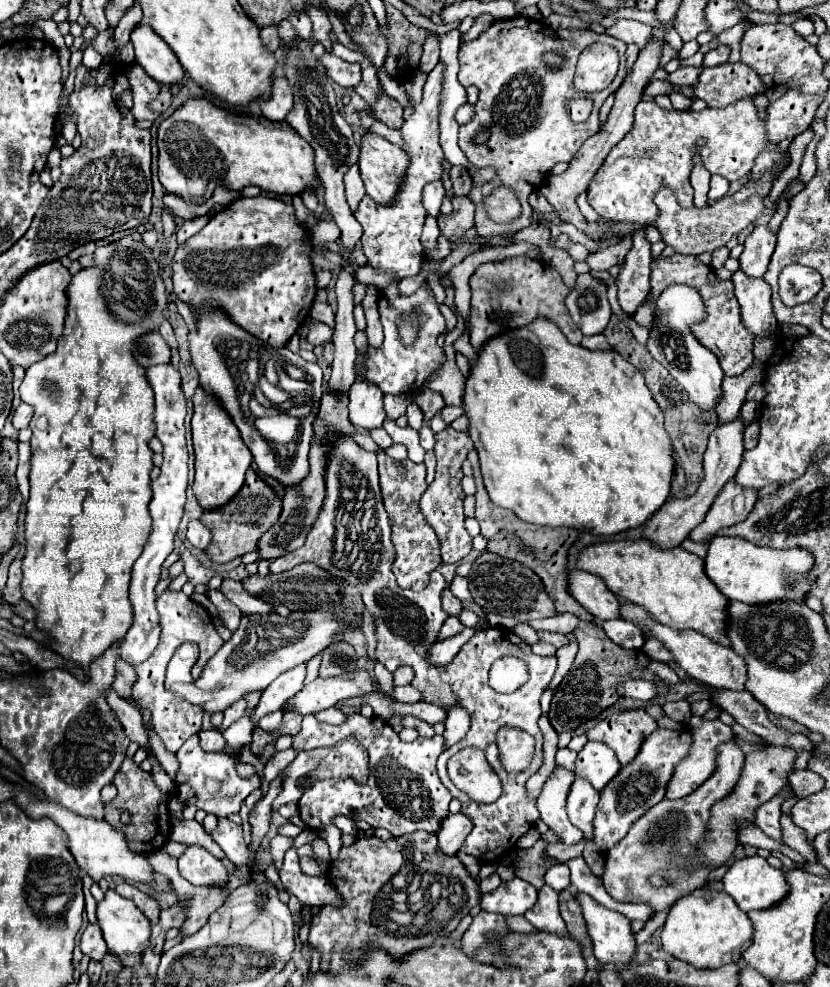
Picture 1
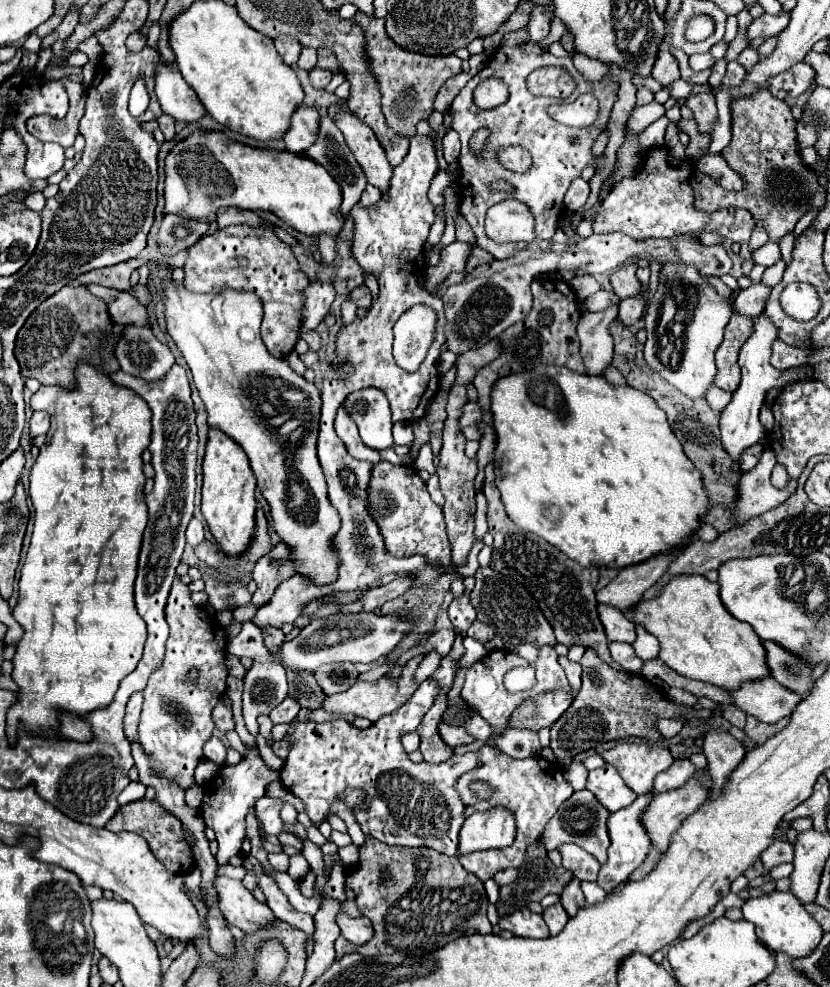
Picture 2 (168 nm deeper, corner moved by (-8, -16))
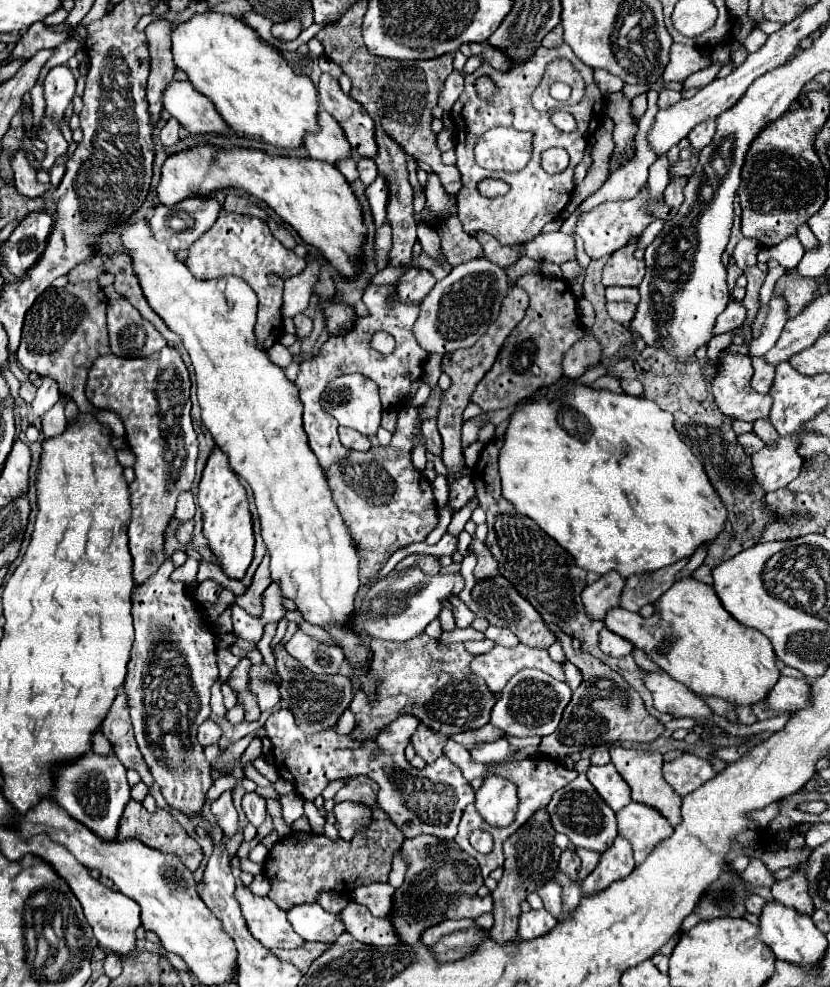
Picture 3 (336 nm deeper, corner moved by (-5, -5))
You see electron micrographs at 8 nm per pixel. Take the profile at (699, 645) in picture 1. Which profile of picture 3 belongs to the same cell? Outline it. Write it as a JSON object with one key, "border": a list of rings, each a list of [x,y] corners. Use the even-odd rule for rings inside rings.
{"border":[[[781,677],[777,685],[769,691],[767,699],[771,709],[775,711],[799,711],[809,707],[811,703],[811,685],[805,679],[791,679],[791,677]]]}

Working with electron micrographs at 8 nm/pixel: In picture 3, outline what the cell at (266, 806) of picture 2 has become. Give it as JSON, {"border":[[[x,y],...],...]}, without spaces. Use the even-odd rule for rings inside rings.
{"border":[[[245,793],[241,805],[243,805],[243,813],[247,815],[251,825],[259,827],[265,821],[267,809],[265,809],[265,799],[263,797],[259,797],[257,793]]]}

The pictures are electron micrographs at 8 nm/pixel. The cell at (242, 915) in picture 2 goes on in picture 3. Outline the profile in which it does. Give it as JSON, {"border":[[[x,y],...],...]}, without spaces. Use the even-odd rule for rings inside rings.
{"border":[[[239,887],[235,897],[251,935],[267,949],[297,949],[305,943],[305,939],[293,931],[287,913],[269,901],[269,897],[253,897],[247,887]]]}

